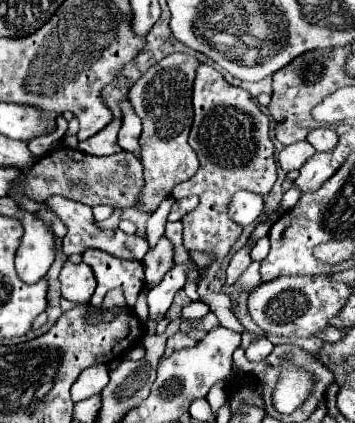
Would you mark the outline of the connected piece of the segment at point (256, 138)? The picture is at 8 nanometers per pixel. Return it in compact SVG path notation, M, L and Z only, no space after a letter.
M199 65L195 87L193 87L193 127L189 133L189 145L199 157L197 173L175 185L171 189L173 199L197 195L199 207L185 215L183 221L183 243L187 249L197 249L201 253L213 255L213 261L199 269L201 281L197 285L197 293L201 301L213 301L213 291L209 291L209 283L215 279L217 271L223 267L223 261L229 249L239 239L243 227L229 217L229 199L239 191L255 191L269 193L275 183L275 157L273 143L269 137L269 117L259 109L259 105L251 99L249 91L235 87L223 79L223 75L209 67Z

